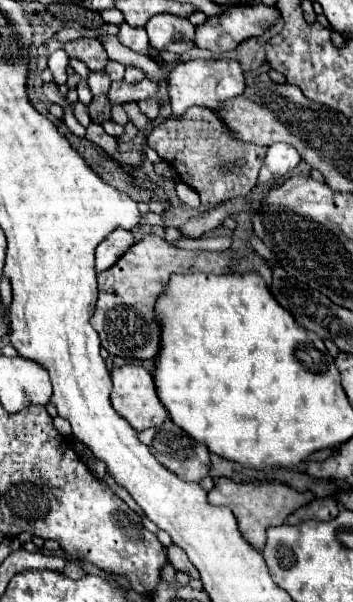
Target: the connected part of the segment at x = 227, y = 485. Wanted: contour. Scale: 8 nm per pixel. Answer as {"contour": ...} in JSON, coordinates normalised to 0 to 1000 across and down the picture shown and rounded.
{"contour":[[[612,796],[606,812],[589,819],[589,832],[601,839],[640,839],[674,862],[674,875],[697,899],[731,915],[754,905],[754,879],[799,872],[822,852],[873,839],[895,826],[884,819],[844,819],[805,802],[663,802],[657,796]]]}

